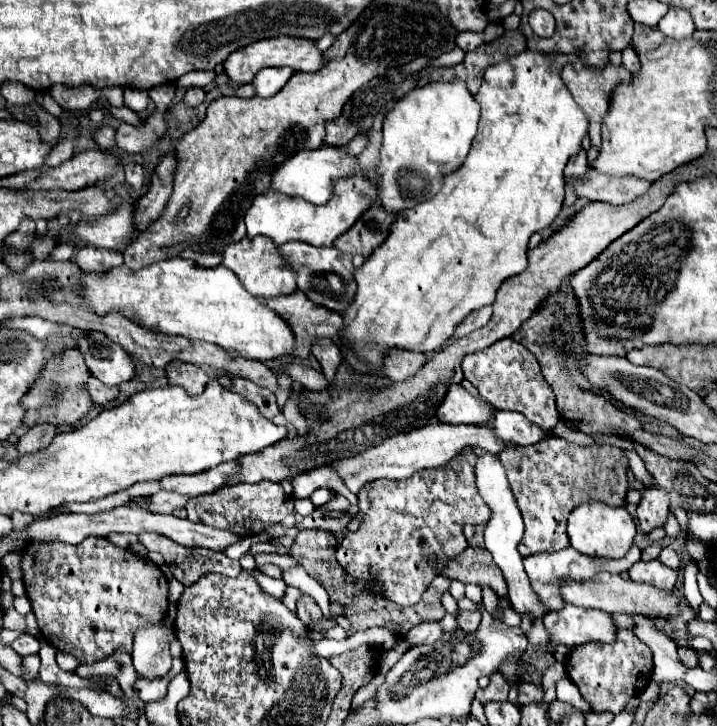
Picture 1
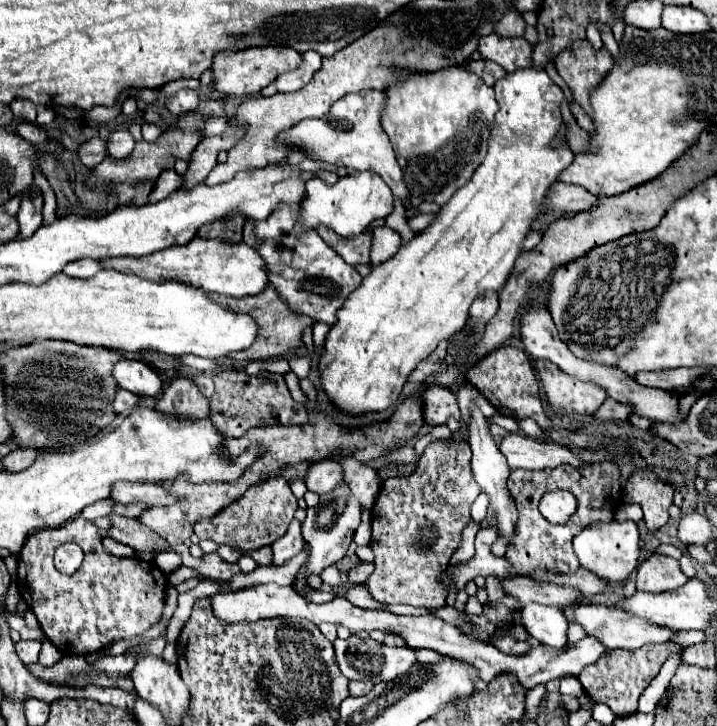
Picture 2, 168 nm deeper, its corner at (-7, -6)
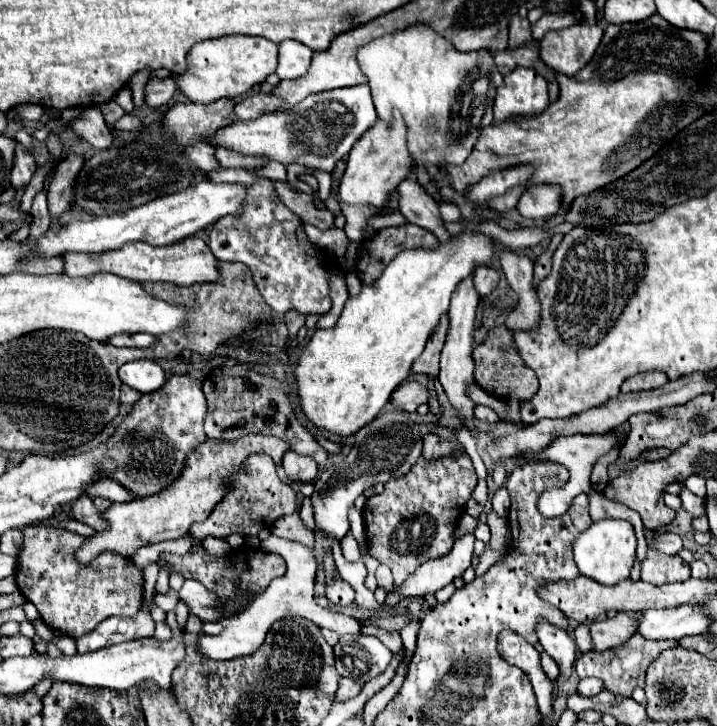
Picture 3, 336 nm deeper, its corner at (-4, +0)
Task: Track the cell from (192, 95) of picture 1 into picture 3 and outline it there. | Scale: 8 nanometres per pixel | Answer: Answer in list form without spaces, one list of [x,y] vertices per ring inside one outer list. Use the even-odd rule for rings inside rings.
[[[172,77],[168,79],[150,79],[146,85],[146,105],[160,107],[170,103],[174,93],[178,91],[178,85]]]

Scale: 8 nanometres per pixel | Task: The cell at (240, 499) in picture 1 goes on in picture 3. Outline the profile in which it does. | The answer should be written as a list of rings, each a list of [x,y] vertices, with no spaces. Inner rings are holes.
[[[256,455],[256,457],[248,457],[248,463],[244,467],[244,471],[240,471],[234,481],[232,481],[232,489],[228,491],[228,495],[224,497],[224,501],[220,501],[220,505],[216,505],[216,509],[210,513],[210,517],[202,523],[194,523],[190,529],[190,535],[196,539],[204,539],[208,535],[212,537],[228,537],[232,533],[240,533],[240,535],[258,535],[262,529],[272,527],[282,515],[288,515],[296,509],[296,493],[292,487],[284,485],[278,475],[276,475],[276,465],[268,455]]]

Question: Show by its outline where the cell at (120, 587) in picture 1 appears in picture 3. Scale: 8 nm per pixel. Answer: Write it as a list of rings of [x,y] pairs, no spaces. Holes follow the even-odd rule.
[[[42,523],[28,525],[22,533],[24,545],[18,555],[16,583],[20,593],[36,605],[50,629],[78,639],[112,615],[136,615],[142,609],[144,575],[130,557],[100,553],[96,561],[80,565],[80,561],[74,561],[76,549],[84,545],[86,537]]]

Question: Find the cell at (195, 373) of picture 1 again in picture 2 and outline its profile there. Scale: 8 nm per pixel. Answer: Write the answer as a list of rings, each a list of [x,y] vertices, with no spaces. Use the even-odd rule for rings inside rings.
[[[177,377],[155,403],[155,409],[177,419],[207,419],[209,401],[187,377]]]

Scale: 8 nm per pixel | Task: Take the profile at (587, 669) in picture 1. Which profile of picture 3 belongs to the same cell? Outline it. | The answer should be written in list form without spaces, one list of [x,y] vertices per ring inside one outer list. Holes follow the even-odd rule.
[[[634,633],[624,645],[616,647],[616,649],[608,649],[602,653],[582,653],[580,659],[576,661],[576,673],[580,679],[586,677],[596,677],[604,683],[604,689],[610,693],[616,693],[620,697],[630,697],[634,687],[644,687],[644,677],[646,677],[646,669],[648,665],[664,651],[664,649],[672,649],[676,647],[678,641],[648,641],[642,635]]]

